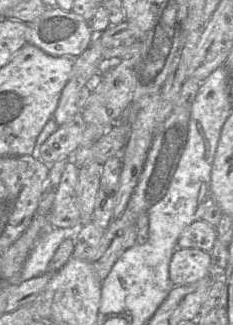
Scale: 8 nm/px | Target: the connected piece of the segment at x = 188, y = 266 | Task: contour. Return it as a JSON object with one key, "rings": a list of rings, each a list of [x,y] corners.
{"rings":[[[177,248],[172,255],[169,275],[175,286],[187,285],[214,273],[211,252],[199,248]]]}

